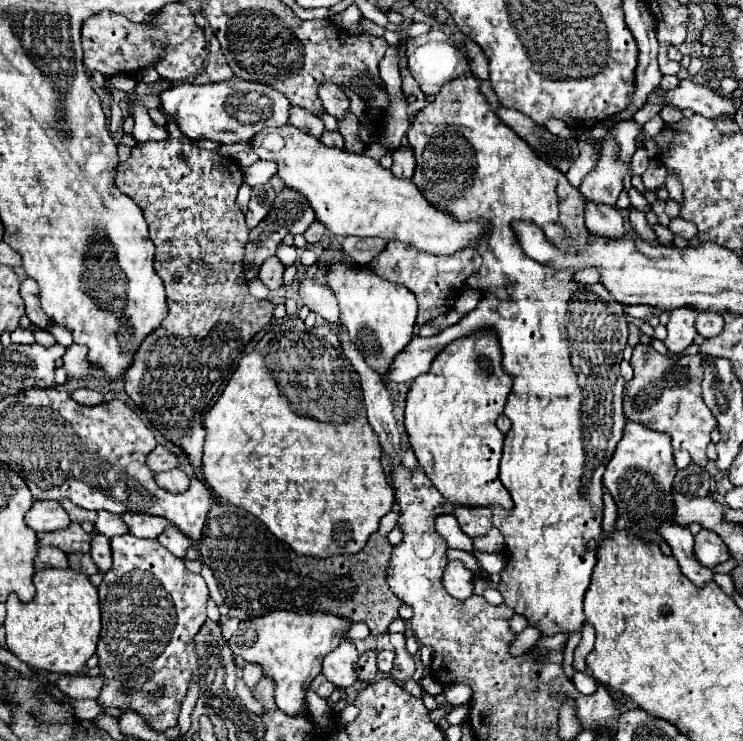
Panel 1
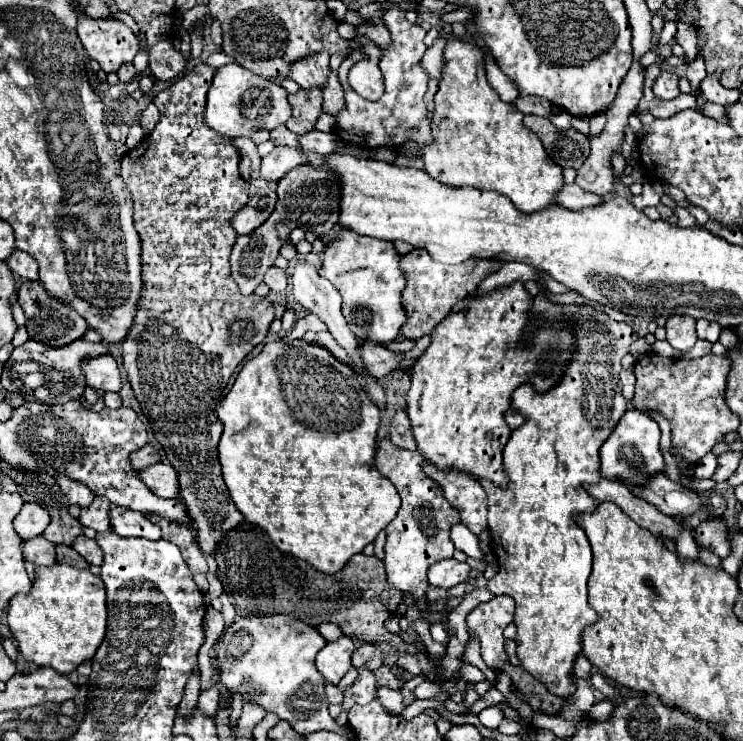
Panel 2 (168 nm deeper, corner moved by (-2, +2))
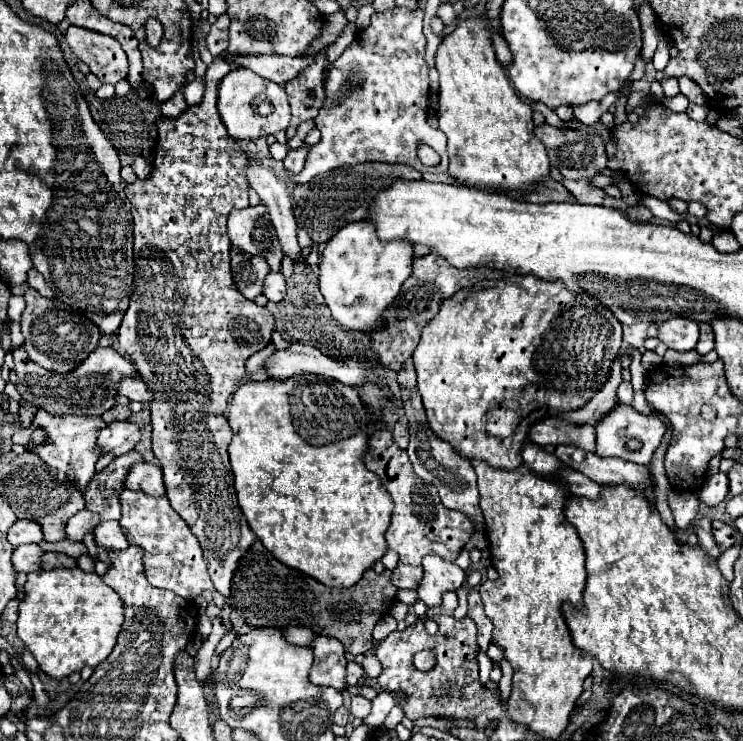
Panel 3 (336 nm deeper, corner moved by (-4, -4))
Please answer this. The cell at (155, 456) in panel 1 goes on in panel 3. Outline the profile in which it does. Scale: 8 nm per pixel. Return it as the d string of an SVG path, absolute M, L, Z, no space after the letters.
M135 450L117 456L107 468L93 474L91 482L87 484L87 490L83 492L85 508L99 514L101 520L119 520L121 506L119 506L119 494L123 490L123 480L127 476L127 470L131 464L143 462L141 454Z

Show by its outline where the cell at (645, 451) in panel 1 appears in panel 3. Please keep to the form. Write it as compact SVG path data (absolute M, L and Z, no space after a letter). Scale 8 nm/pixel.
M619 402L615 404L615 410L611 410L611 414L607 414L607 418L599 422L599 426L595 426L595 430L597 430L597 454L599 456L617 456L617 458L647 466L651 462L651 454L661 444L665 424L657 416L645 416L637 412L633 406Z

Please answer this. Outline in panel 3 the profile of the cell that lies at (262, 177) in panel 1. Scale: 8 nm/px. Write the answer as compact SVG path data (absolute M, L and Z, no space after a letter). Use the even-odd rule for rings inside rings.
M401 6L375 12L371 24L359 32L359 40L325 70L325 100L315 118L321 140L309 146L303 172L294 175L284 170L286 177L303 184L331 168L363 162L409 164L419 172L447 172L447 138L441 130L427 124L429 70L423 56L425 34L421 8L409 10ZM419 144L431 146L441 156L441 164L435 168L423 166L417 156Z

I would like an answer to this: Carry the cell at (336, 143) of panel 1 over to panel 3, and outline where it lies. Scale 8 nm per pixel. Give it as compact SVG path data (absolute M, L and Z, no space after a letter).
M301 146L299 150L289 150L289 154L285 158L285 168L291 174L299 174L303 170L305 158L307 158L307 146Z

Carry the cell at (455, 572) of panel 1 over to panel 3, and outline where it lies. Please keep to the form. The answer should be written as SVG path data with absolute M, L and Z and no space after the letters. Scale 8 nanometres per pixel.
M427 554L427 558L423 558L423 578L417 586L417 596L427 606L439 606L441 596L449 590L457 590L463 582L465 572L455 562Z

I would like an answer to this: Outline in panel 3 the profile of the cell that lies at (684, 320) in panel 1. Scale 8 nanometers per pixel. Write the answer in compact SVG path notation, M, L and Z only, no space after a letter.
M671 318L667 322L657 324L657 338L673 350L693 350L699 338L699 324L689 318Z

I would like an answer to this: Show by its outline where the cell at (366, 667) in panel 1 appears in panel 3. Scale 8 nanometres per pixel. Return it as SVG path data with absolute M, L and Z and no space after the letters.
M353 696L351 698L351 704L349 704L349 710L355 718L365 718L369 712L371 712L371 700L363 698L363 696Z

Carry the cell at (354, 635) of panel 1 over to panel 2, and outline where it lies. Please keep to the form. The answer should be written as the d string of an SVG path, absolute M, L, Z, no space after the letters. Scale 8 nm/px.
M319 624L319 626L317 626L317 630L321 632L321 636L323 636L327 642L337 640L337 638L341 636L341 630L339 630L335 624Z

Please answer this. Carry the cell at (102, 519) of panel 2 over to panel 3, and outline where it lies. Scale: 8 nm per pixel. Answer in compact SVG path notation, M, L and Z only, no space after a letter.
M79 510L71 520L67 520L67 526L65 526L67 538L81 542L83 536L99 524L99 520L101 520L99 514L91 514L89 510Z

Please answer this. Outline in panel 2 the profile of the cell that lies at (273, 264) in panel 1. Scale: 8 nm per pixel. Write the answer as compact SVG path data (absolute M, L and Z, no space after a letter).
M271 266L271 268L265 272L265 284L267 284L273 292L285 290L285 286L287 286L287 274L285 274L285 270L279 270L279 268Z

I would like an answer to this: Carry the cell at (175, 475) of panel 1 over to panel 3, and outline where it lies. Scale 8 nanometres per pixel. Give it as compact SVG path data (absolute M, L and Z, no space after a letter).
M137 462L127 472L125 488L129 488L129 490L141 490L141 492L151 494L151 496L165 496L163 472L161 472L161 468L157 464Z

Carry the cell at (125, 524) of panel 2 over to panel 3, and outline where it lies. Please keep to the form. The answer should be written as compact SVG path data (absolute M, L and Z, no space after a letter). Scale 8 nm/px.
M117 520L99 522L99 526L95 526L95 530L93 530L93 536L95 536L95 544L101 546L103 550L125 550L125 548L129 548L127 538L125 538Z

